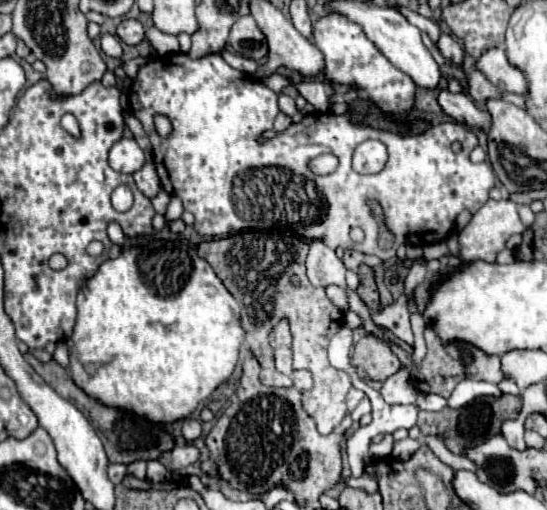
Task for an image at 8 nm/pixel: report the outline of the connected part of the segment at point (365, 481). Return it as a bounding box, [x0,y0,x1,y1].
[348,473,378,493]

